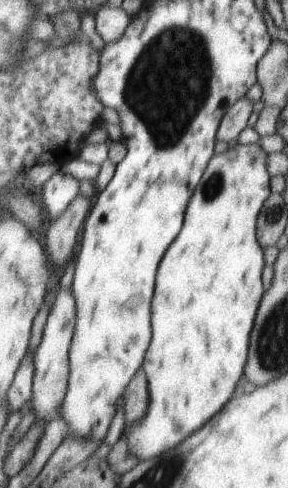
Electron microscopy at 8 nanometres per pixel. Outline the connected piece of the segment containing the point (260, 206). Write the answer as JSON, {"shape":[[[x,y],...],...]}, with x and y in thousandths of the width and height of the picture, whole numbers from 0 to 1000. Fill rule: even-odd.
{"shape":[[[903,291],[878,295],[809,295],[799,301],[771,303],[747,318],[747,326],[722,340],[719,355],[705,363],[701,375],[677,391],[674,408],[649,432],[646,461],[618,490],[594,502],[594,510],[576,518],[576,527],[556,539],[549,568],[542,568],[542,596],[535,596],[535,617],[528,617],[528,715],[514,719],[514,740],[507,740],[507,760],[521,773],[521,793],[528,793],[528,830],[510,855],[490,865],[469,867],[451,877],[431,879],[427,891],[448,900],[455,922],[490,945],[524,943],[563,934],[566,928],[590,926],[632,910],[646,895],[701,879],[736,855],[750,855],[785,826],[813,814],[826,785],[854,760],[861,748],[861,723],[868,723],[868,695],[889,670],[889,650],[910,629],[910,613],[927,596],[917,592],[917,551],[924,551],[924,523],[917,504],[896,486],[899,445],[944,395],[944,359],[934,348],[934,314],[903,297]]]}

